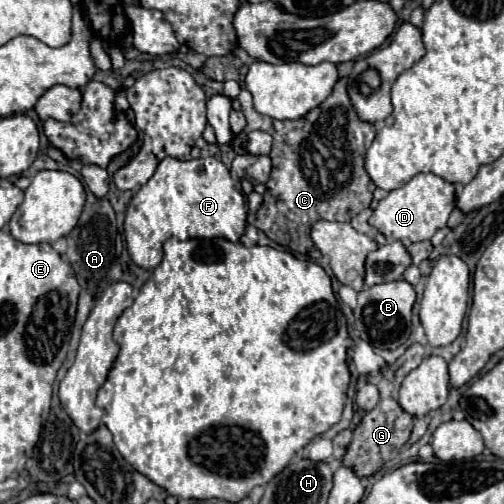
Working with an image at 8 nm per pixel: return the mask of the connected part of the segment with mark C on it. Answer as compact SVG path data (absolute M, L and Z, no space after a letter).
M345 80L335 84L331 96L319 104L319 108L313 108L305 118L299 120L281 122L259 114L253 108L253 98L245 88L237 100L247 118L245 132L265 130L273 136L273 150L269 156L275 162L267 182L267 192L261 208L247 216L247 222L265 232L267 238L289 248L291 252L307 254L313 250L309 232L317 220L327 218L349 222L355 214L371 204L371 178L361 166L361 158L365 158L365 152L375 138L375 128L373 124L361 122L355 116L345 90Z

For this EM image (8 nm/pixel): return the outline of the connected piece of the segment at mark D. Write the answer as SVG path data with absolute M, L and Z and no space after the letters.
M417 174L403 188L391 190L379 206L373 210L369 224L375 226L387 240L411 240L423 242L447 224L451 210L455 208L455 188L451 182L435 174Z

